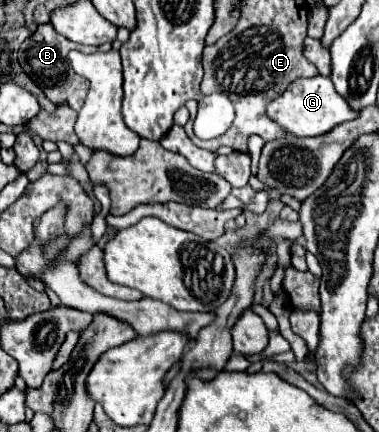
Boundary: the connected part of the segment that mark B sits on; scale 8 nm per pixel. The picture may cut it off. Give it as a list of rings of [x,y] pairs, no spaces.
[[[44,23],[44,25],[38,25],[36,33],[24,41],[18,49],[18,63],[22,65],[24,73],[44,91],[44,95],[54,103],[54,105],[68,105],[72,107],[74,111],[80,111],[80,107],[84,105],[84,99],[86,99],[86,93],[90,89],[90,83],[88,79],[76,75],[68,63],[68,53],[76,49],[76,51],[82,51],[82,53],[96,53],[96,51],[110,51],[112,45],[106,43],[106,45],[100,45],[100,47],[88,47],[88,45],[76,45],[72,43],[70,39],[64,39],[60,33],[54,31],[54,27],[50,23]]]

